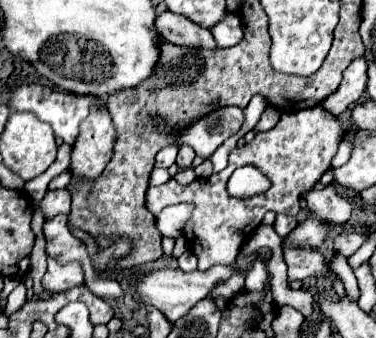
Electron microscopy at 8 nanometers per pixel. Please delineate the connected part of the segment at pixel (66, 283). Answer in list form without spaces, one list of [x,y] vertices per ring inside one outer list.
[[[48,258],[48,272],[42,278],[42,286],[48,292],[64,292],[84,284],[84,272],[78,262],[60,266],[54,258]]]

